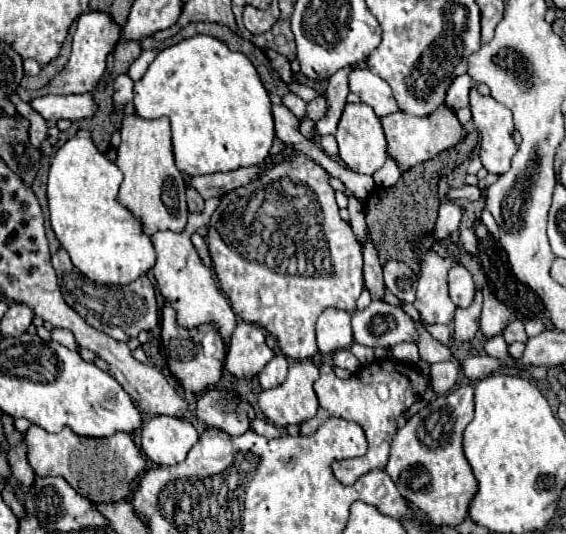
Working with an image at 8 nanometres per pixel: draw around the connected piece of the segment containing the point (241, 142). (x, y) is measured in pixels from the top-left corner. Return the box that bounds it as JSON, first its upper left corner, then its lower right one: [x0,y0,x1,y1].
[135,35,275,175]

